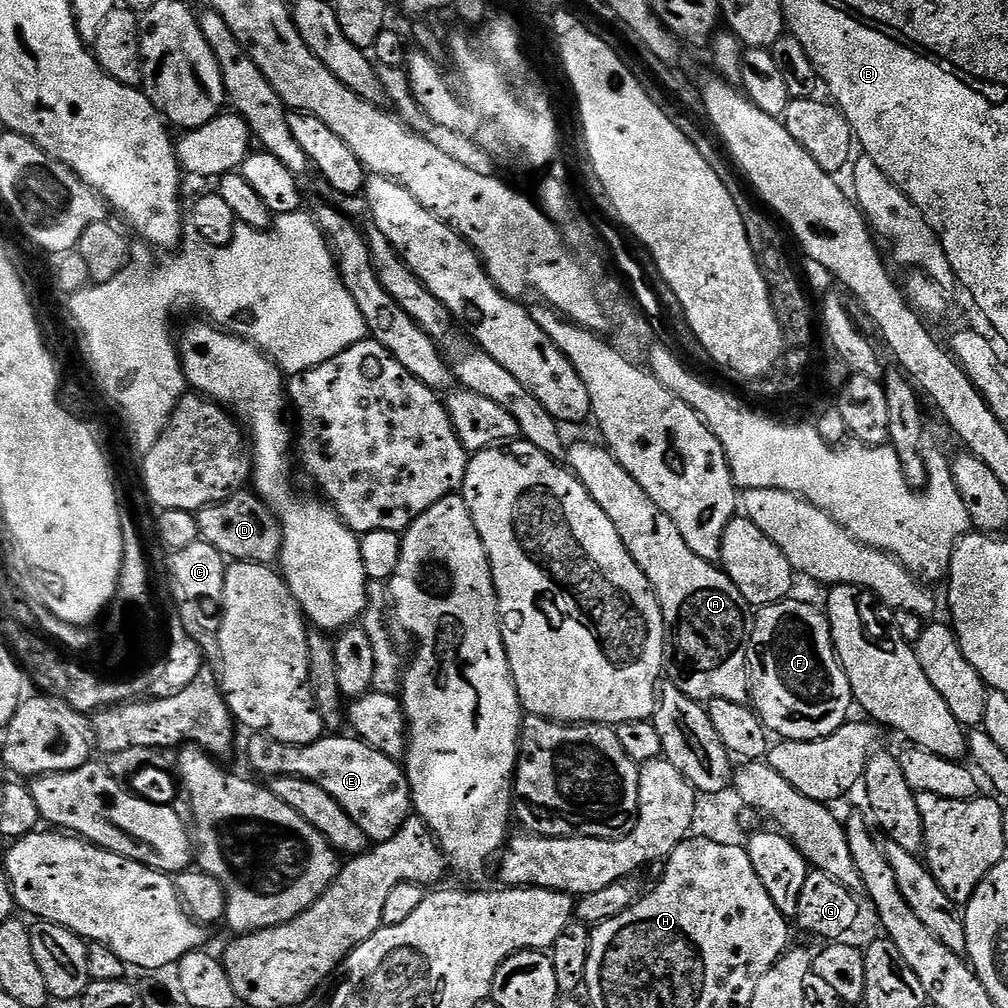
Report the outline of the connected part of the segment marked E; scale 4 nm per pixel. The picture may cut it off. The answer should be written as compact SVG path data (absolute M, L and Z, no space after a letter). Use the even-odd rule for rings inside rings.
M252 734L248 740L248 760L254 771L267 778L300 776L322 786L322 790L362 826L369 841L381 844L394 838L413 811L407 771L355 736L336 735L340 734L325 734L312 744L283 744L263 734Z

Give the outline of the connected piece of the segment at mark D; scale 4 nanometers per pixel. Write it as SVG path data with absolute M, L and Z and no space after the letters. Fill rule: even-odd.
M237 490L225 500L219 500L216 504L211 504L201 508L195 513L200 531L200 539L214 546L214 550L221 552L225 558L232 562L249 560L252 564L271 565L279 557L282 546L283 531L279 520L276 519L275 512L256 495L252 490Z

